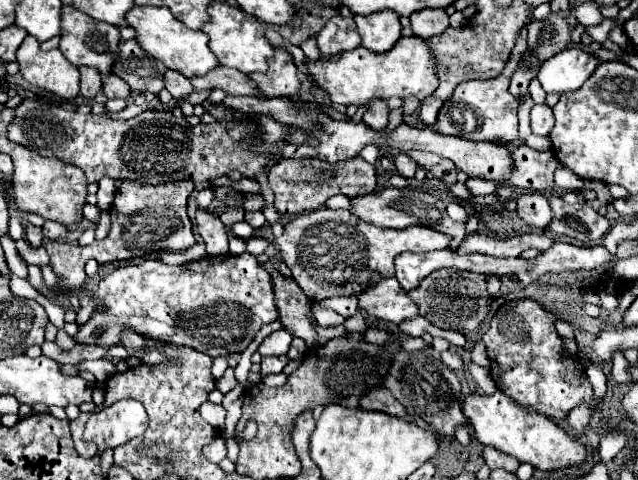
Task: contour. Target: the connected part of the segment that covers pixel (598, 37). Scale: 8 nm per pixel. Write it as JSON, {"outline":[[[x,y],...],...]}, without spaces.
{"outline":[[[604,20],[604,22],[598,24],[598,26],[586,26],[584,32],[590,34],[590,38],[592,38],[594,42],[600,42],[600,44],[602,44],[602,42],[608,38],[608,32],[610,32],[610,28],[614,26],[614,22],[616,22],[616,20]]]}

